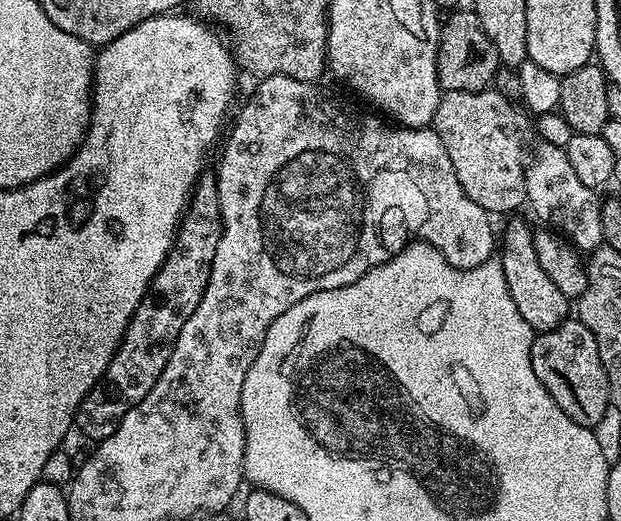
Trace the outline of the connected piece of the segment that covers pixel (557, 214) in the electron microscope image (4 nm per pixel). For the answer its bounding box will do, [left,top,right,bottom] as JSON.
[524,144,604,251]

